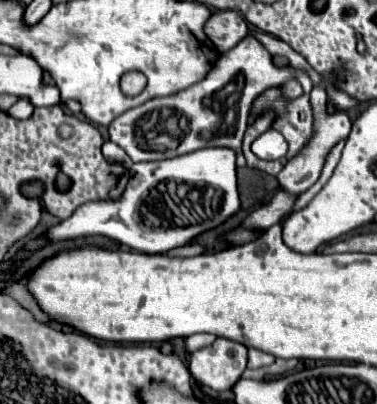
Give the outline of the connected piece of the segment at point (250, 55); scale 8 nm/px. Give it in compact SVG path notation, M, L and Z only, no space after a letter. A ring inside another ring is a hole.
M246 36L238 42L238 46L218 58L216 66L202 82L182 90L182 94L154 98L118 116L110 124L110 140L124 148L124 152L134 162L166 160L208 146L228 146L238 152L238 164L246 164L240 144L248 126L250 104L266 88L280 86L288 80L300 82L306 94L312 90L312 80L306 70L294 66L274 66L272 56L264 44L254 36Z

